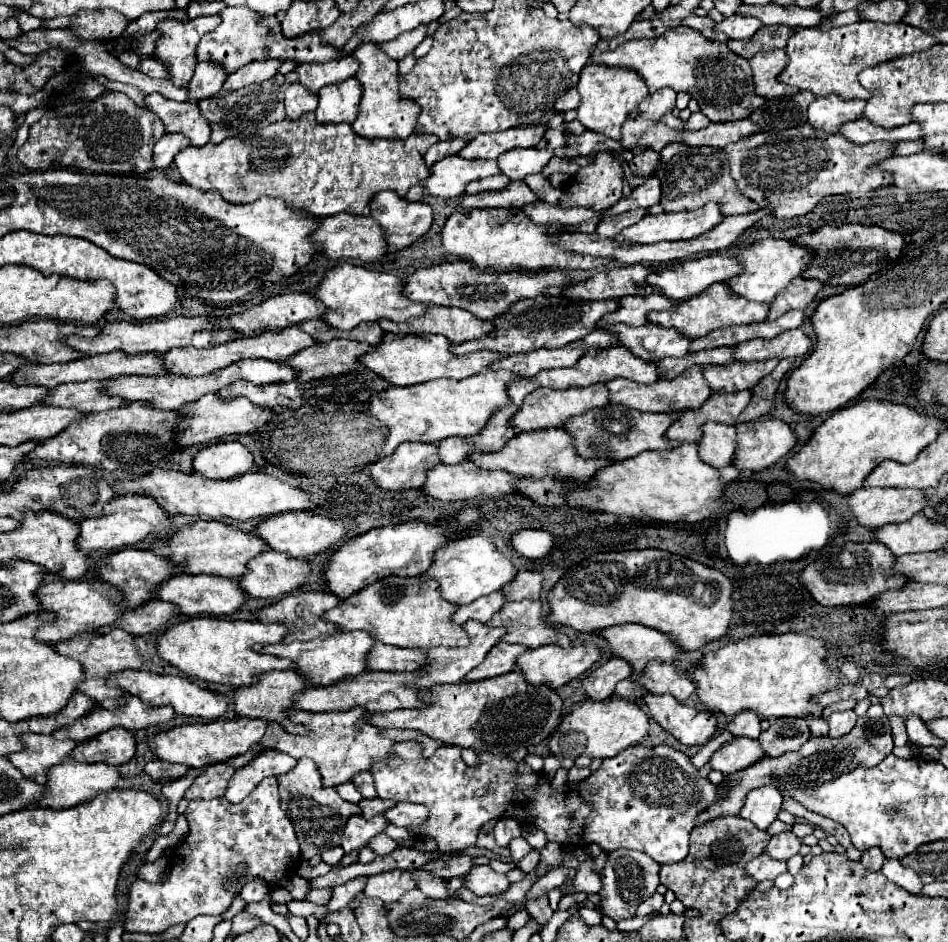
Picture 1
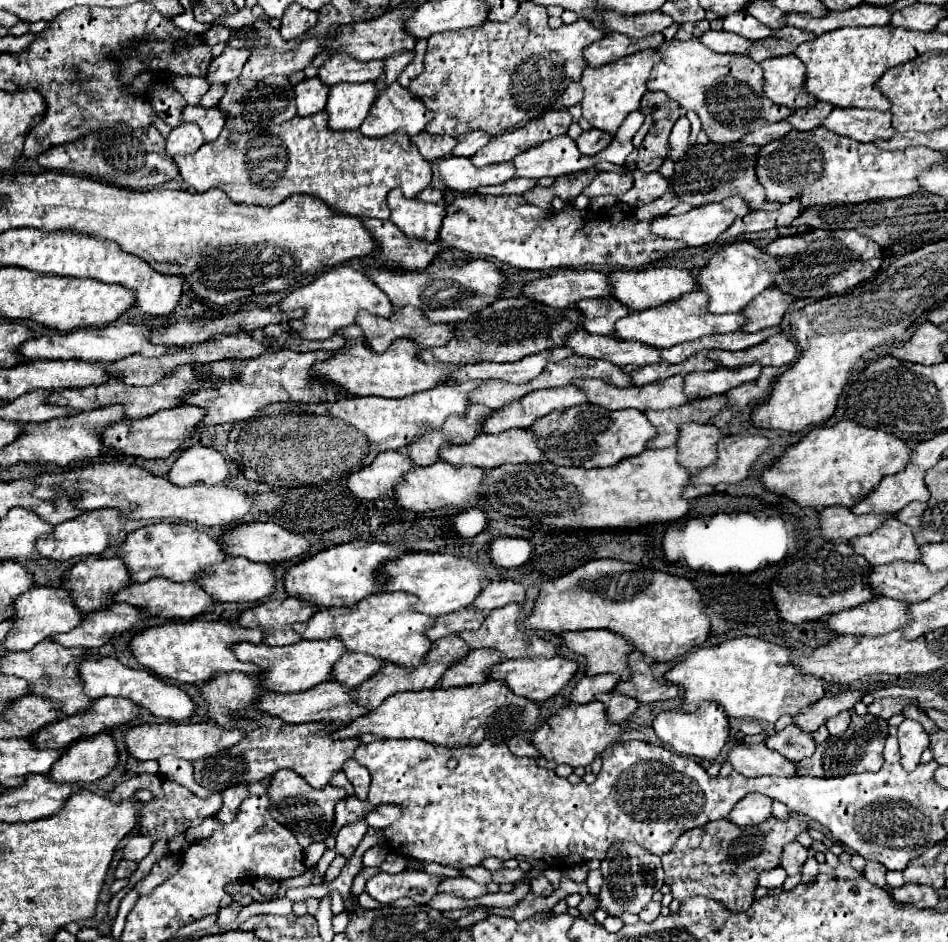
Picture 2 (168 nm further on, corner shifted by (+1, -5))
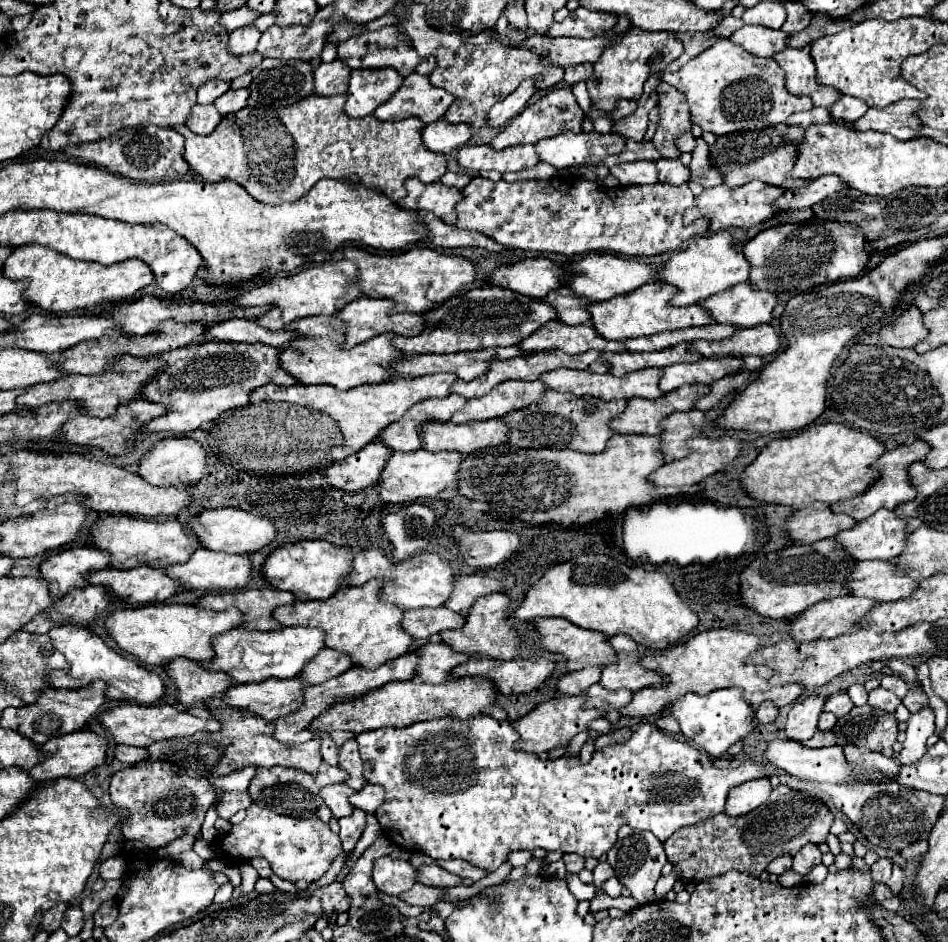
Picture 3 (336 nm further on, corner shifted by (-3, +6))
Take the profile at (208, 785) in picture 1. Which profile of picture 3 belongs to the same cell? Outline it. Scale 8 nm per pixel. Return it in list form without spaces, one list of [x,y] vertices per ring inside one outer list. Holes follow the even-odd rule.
[[[143,761],[117,771],[109,789],[115,807],[125,809],[123,837],[139,839],[147,847],[157,849],[183,835],[199,835],[205,811],[215,801],[215,791],[207,779],[193,779],[169,761]]]

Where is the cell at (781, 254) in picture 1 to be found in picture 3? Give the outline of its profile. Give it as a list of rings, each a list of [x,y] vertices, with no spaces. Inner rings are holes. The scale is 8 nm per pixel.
[[[721,231],[707,237],[695,237],[685,251],[673,255],[661,269],[661,281],[679,289],[679,295],[673,297],[673,305],[693,305],[747,281],[749,271],[751,265],[743,251],[737,249],[733,235],[729,231]]]

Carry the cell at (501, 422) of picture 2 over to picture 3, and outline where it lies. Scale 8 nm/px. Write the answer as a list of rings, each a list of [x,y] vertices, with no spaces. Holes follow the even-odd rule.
[[[505,381],[491,389],[485,397],[469,399],[469,405],[453,417],[453,423],[469,423],[469,421],[487,421],[495,417],[505,417],[511,411],[525,409],[533,401],[539,401],[547,391],[543,381]]]

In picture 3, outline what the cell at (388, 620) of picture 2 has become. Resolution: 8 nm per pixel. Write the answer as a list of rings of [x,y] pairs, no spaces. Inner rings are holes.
[[[373,579],[361,587],[343,587],[331,599],[325,601],[295,601],[293,605],[279,607],[273,617],[281,625],[293,623],[323,629],[327,633],[327,647],[349,653],[355,665],[367,665],[367,669],[377,669],[385,661],[409,653],[413,645],[413,637],[401,627],[405,611],[393,603],[381,601],[379,597],[381,587],[387,583],[389,581],[385,579]]]

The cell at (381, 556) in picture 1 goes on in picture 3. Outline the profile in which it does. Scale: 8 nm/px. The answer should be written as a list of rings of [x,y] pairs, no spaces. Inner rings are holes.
[[[299,541],[299,543],[287,543],[279,549],[275,549],[265,565],[263,575],[271,583],[271,587],[291,591],[297,599],[329,599],[339,589],[347,587],[345,579],[353,571],[353,549],[351,547],[339,547],[329,541]]]

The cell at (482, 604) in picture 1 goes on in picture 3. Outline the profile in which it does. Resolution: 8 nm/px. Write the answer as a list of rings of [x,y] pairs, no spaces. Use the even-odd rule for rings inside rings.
[[[447,607],[405,611],[403,617],[403,629],[415,639],[429,639],[431,635],[445,629],[461,629],[461,625],[465,625],[465,615],[455,613]]]

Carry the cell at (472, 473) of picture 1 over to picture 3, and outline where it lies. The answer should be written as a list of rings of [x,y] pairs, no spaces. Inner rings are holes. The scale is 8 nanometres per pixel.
[[[425,449],[411,451],[411,453],[395,451],[393,457],[389,459],[389,465],[381,473],[381,479],[379,479],[379,485],[377,485],[379,495],[387,503],[411,503],[411,501],[417,501],[417,499],[435,497],[441,491],[445,491],[447,487],[457,483],[461,463],[463,463],[461,453],[449,453],[449,451],[431,453],[431,451],[425,451]]]

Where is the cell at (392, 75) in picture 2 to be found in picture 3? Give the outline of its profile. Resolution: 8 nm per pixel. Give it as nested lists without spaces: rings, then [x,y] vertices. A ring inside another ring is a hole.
[[[393,68],[351,71],[345,113],[349,117],[367,117],[385,103],[401,85],[403,77]]]

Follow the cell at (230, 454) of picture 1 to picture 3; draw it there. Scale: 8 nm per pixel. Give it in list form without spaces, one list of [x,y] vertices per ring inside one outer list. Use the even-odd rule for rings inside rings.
[[[167,437],[159,441],[141,461],[139,475],[151,485],[185,485],[203,479],[209,473],[207,451],[191,437]]]

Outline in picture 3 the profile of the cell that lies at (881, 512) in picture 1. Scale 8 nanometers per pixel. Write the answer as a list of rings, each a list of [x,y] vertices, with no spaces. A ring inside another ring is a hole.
[[[811,503],[805,509],[795,511],[795,515],[787,521],[785,529],[795,543],[805,545],[835,537],[839,531],[851,529],[853,525],[857,525],[853,517],[845,513],[833,513],[827,503]]]

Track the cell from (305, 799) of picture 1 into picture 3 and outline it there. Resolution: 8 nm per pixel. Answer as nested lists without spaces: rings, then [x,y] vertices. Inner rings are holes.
[[[327,763],[321,765],[317,775],[309,775],[305,771],[299,769],[289,769],[289,767],[257,767],[257,775],[251,781],[249,787],[249,795],[253,799],[253,803],[261,805],[263,809],[269,809],[273,813],[281,813],[281,815],[289,815],[295,819],[311,819],[317,815],[317,809],[323,805],[323,799],[319,797],[319,791],[327,785],[337,785],[337,783],[345,783],[349,779],[349,775],[339,769],[339,767],[331,767]]]

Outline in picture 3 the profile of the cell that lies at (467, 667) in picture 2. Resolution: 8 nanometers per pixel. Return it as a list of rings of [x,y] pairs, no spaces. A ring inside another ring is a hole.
[[[429,641],[421,647],[421,673],[417,677],[425,683],[443,685],[451,679],[451,671],[469,659],[471,653],[459,653],[443,641]]]

